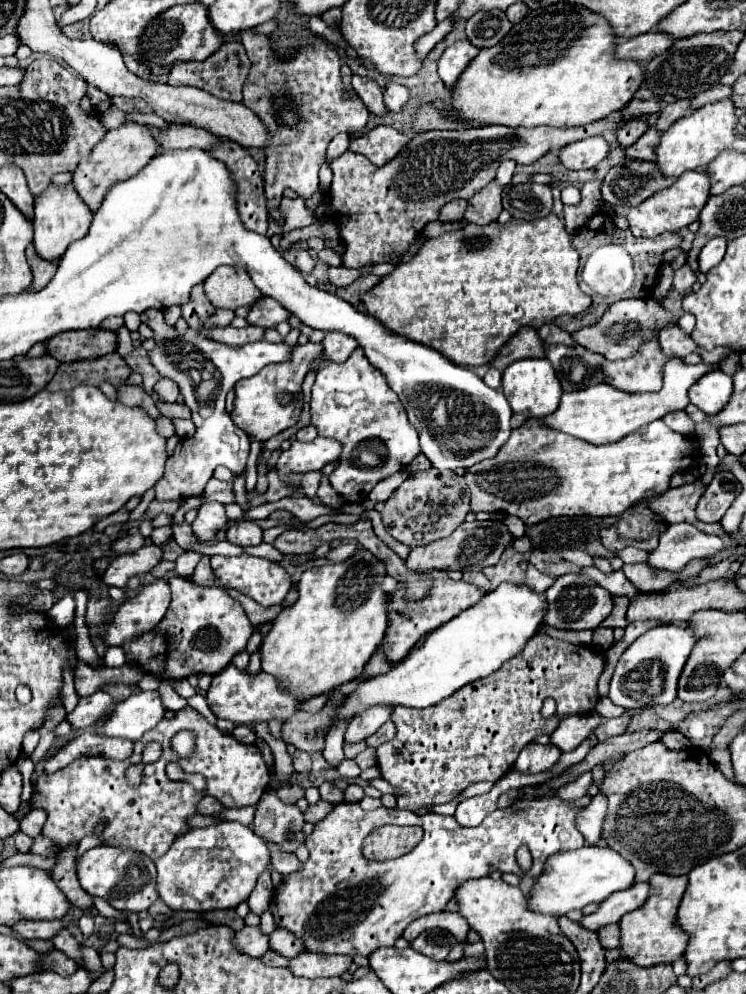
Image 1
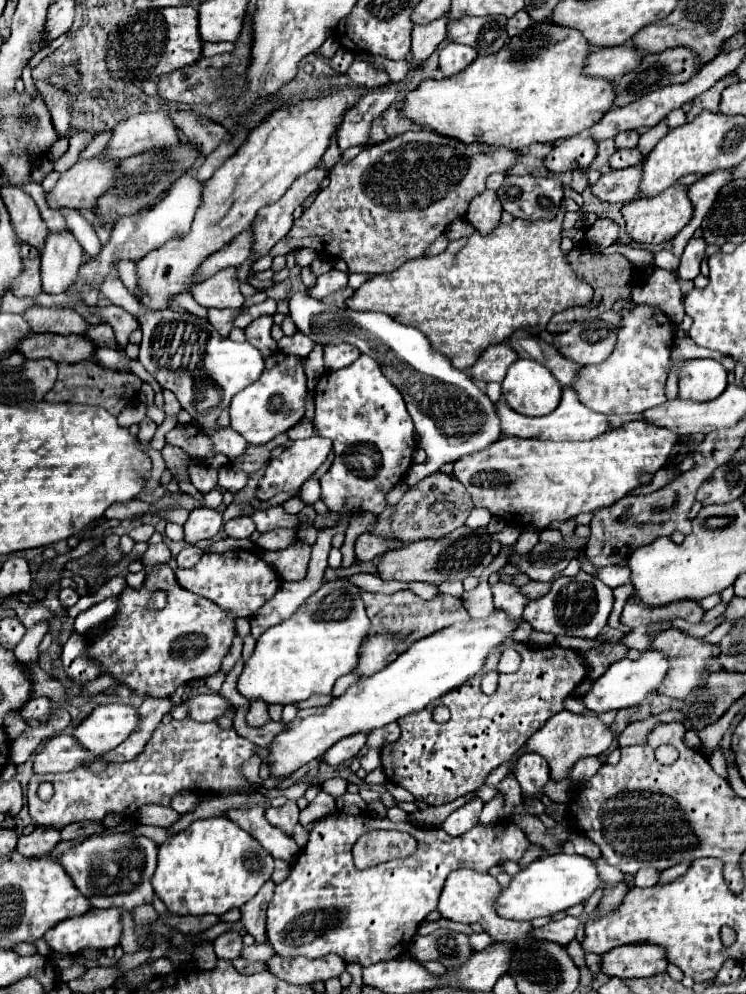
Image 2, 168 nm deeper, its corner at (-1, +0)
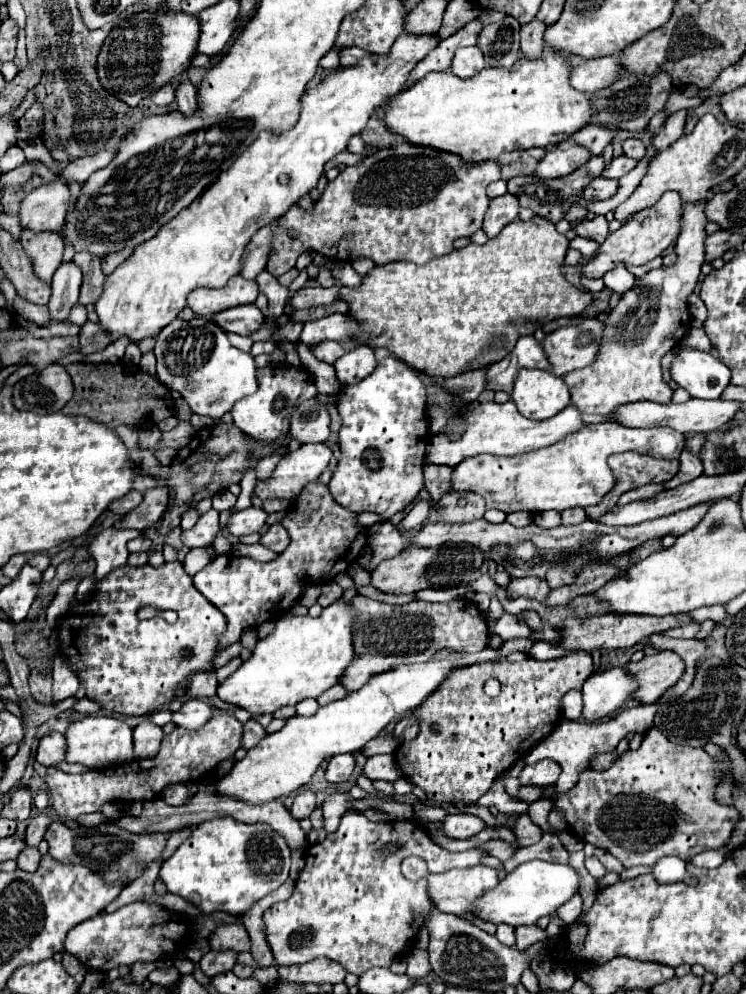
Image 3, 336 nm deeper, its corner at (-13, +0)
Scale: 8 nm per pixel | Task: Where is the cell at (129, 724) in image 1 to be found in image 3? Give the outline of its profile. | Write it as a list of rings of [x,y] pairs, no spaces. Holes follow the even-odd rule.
[[[87,715],[81,721],[73,721],[65,731],[65,737],[67,737],[67,757],[65,757],[67,763],[83,763],[91,769],[99,769],[99,767],[129,763],[133,759],[133,729],[123,719],[113,715]]]

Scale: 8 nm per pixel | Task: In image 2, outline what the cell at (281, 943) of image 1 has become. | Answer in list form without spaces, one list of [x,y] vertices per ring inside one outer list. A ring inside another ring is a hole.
[[[269,943],[249,945],[249,947],[243,947],[243,951],[241,951],[241,957],[249,959],[249,961],[267,961],[273,955],[275,955],[275,951],[273,951],[273,947]]]

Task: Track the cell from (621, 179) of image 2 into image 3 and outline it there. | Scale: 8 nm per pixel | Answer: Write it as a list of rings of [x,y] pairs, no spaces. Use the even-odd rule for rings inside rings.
[[[597,177],[597,179],[593,179],[585,187],[585,191],[581,193],[581,197],[589,199],[589,201],[593,201],[593,199],[609,199],[609,197],[613,197],[617,193],[617,189],[619,189],[619,181],[617,179]]]

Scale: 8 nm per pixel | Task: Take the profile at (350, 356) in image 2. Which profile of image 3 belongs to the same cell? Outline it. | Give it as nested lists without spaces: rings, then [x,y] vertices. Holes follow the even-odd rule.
[[[359,345],[335,361],[337,379],[343,385],[353,385],[363,377],[367,377],[375,369],[375,365],[377,359],[373,355],[373,349],[367,345]]]

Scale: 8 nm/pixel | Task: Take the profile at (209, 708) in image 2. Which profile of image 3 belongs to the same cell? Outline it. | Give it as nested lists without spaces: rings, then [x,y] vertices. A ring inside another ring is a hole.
[[[187,699],[183,707],[173,713],[173,723],[185,729],[199,729],[213,717],[213,707],[203,699]]]

